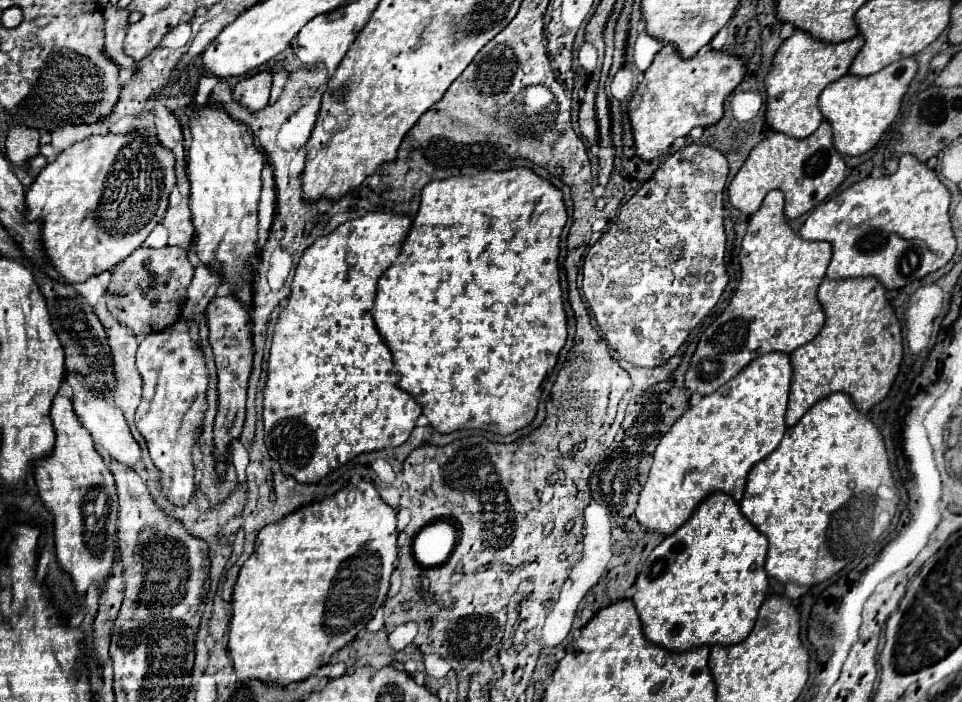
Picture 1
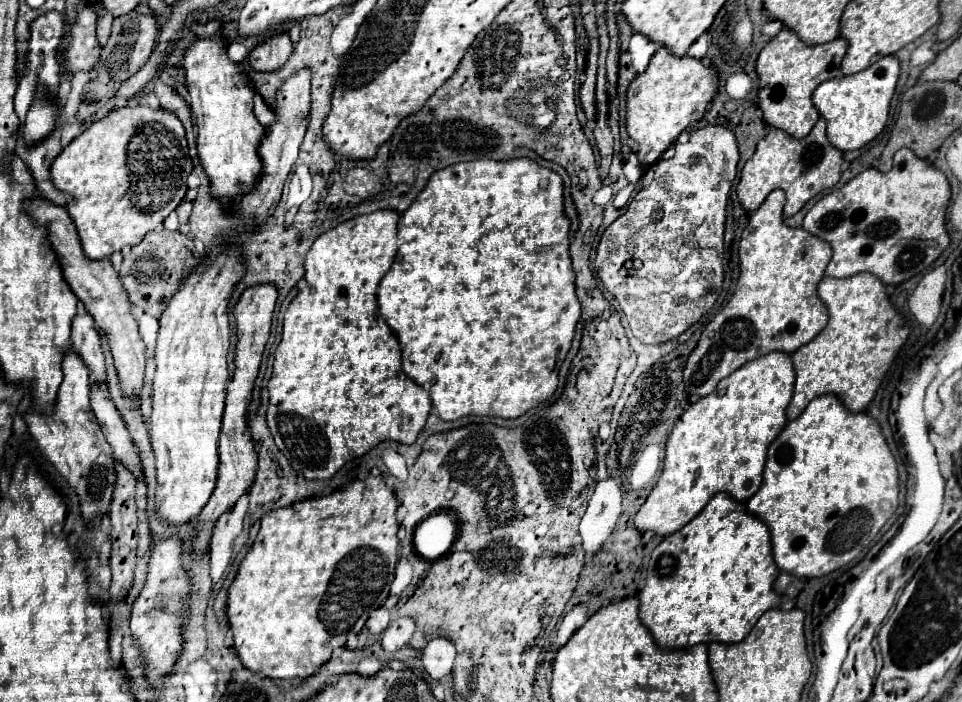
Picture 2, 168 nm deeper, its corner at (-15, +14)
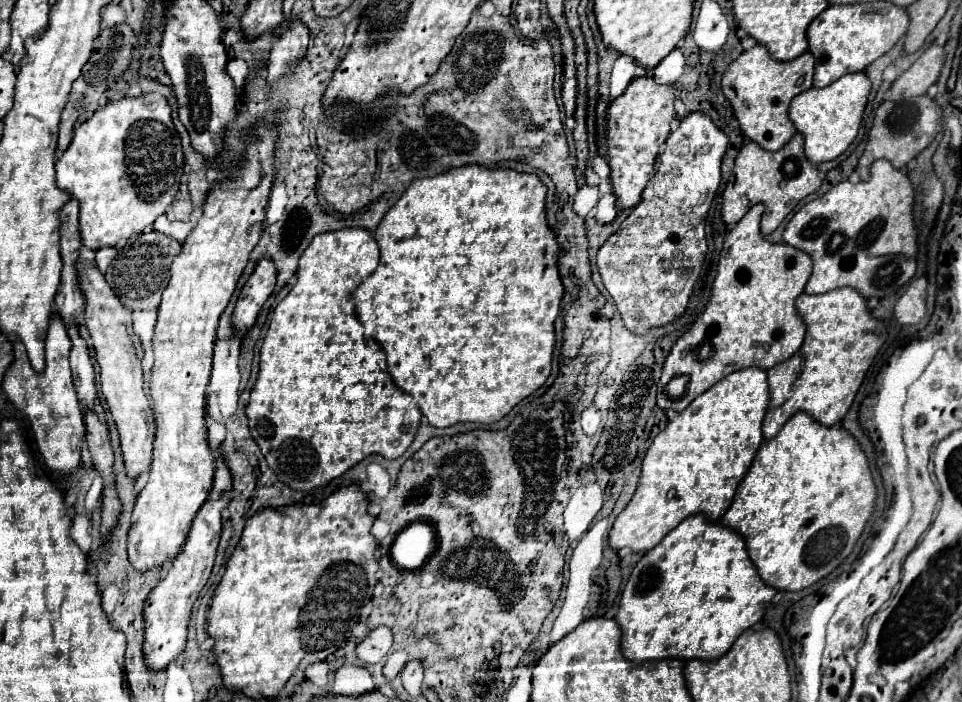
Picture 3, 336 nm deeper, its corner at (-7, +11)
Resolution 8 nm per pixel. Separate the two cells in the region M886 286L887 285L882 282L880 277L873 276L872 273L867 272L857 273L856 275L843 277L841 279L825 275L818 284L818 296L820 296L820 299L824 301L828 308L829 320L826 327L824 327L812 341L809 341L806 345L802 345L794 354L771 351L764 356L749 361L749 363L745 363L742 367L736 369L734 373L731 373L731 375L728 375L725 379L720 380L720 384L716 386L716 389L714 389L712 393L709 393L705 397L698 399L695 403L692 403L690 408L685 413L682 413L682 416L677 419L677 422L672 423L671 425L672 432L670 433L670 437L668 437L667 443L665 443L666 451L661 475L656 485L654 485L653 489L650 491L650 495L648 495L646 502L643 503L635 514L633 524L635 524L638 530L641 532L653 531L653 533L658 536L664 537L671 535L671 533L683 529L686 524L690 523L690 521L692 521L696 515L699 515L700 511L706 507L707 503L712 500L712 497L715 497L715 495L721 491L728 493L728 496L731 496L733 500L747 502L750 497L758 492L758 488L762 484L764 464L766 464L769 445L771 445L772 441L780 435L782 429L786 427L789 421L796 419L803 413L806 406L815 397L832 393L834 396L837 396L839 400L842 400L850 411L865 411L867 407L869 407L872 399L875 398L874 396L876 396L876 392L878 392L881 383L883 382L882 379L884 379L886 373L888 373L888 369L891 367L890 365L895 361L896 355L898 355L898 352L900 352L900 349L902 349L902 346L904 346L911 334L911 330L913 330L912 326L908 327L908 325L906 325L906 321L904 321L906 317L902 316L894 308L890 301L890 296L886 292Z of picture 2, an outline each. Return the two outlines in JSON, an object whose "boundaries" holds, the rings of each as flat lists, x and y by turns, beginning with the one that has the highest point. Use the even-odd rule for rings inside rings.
{"boundaries":[[[857,273,850,277,837,279,825,277,818,284,818,296,828,308,828,324,812,341,797,349,791,358,796,370,796,382,794,384,793,397,788,405,788,420,792,421,803,413,806,406,818,396,832,393,852,412,865,411,870,402,876,396,881,387,890,365,896,359,896,355,906,343,913,327,906,325,906,317,902,316,894,308,890,296,886,292,884,282,872,273]],[[771,351,745,363,734,373,720,380,720,384,712,393,692,403,677,422,671,425,672,432,665,443,666,451,661,475,646,502,635,514,633,524,638,530,653,531,658,536,665,537,683,529,696,515,699,515,712,497,721,491,728,493,733,500,744,502,754,496,762,484,769,445,789,422,787,409,793,397,795,382,796,370,791,354]]]}

